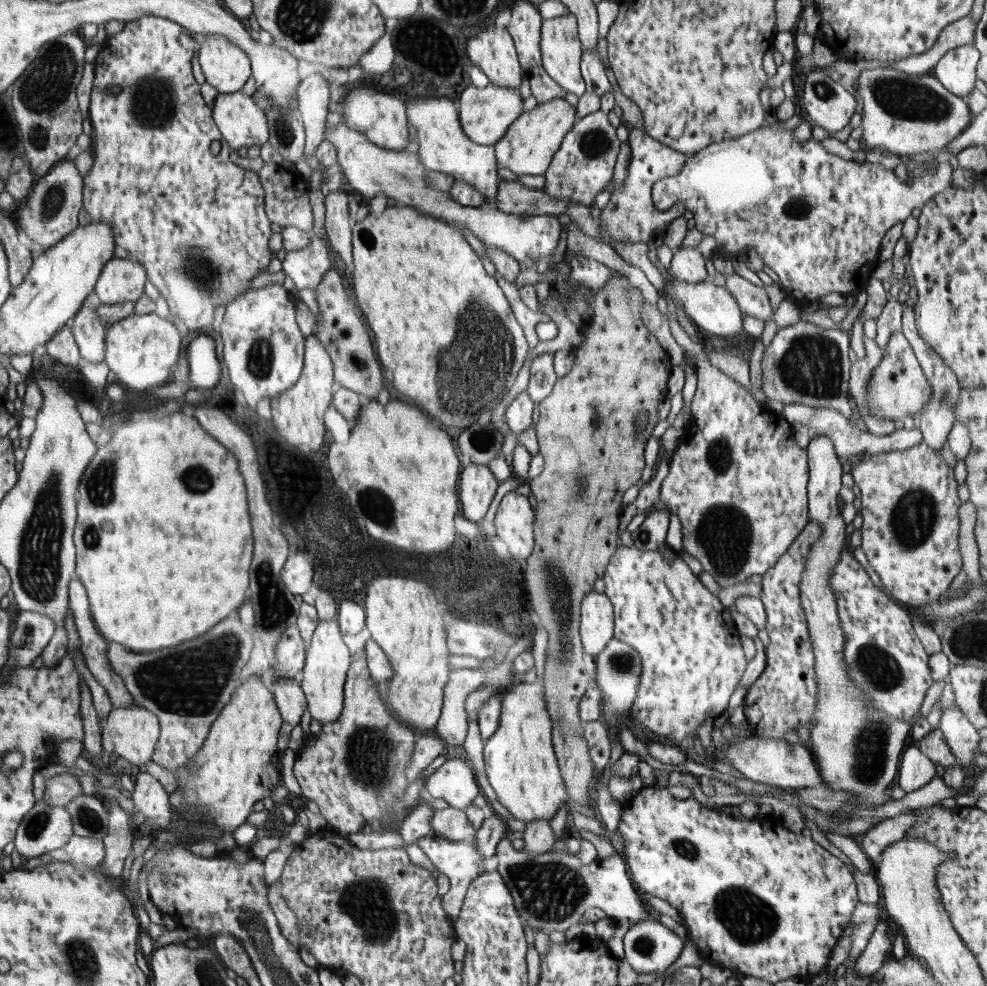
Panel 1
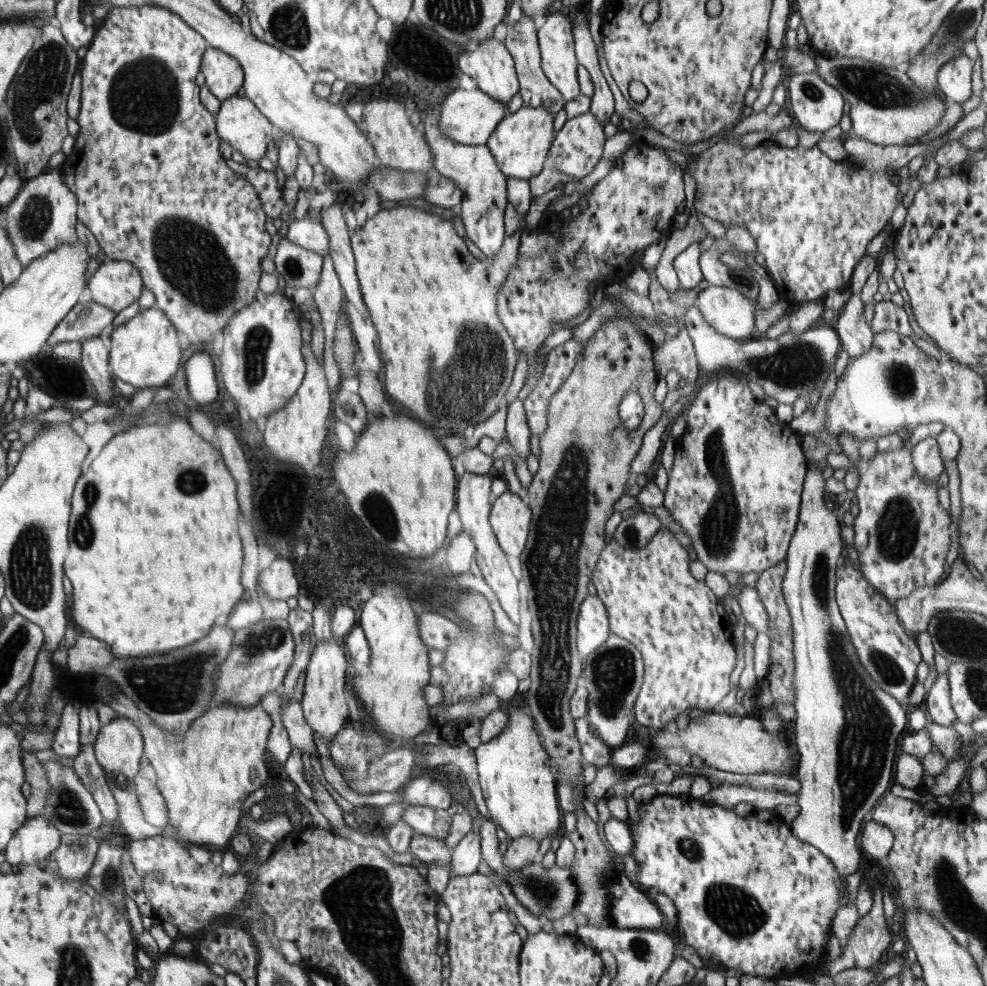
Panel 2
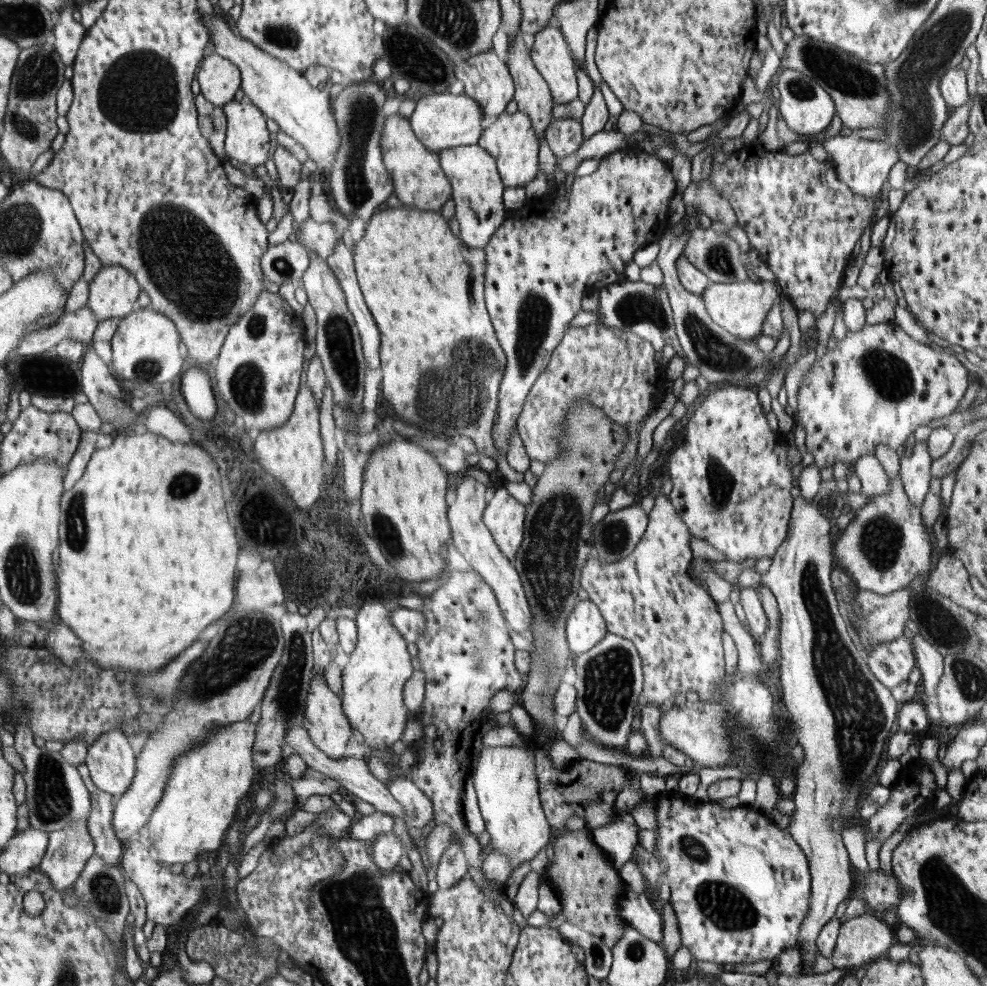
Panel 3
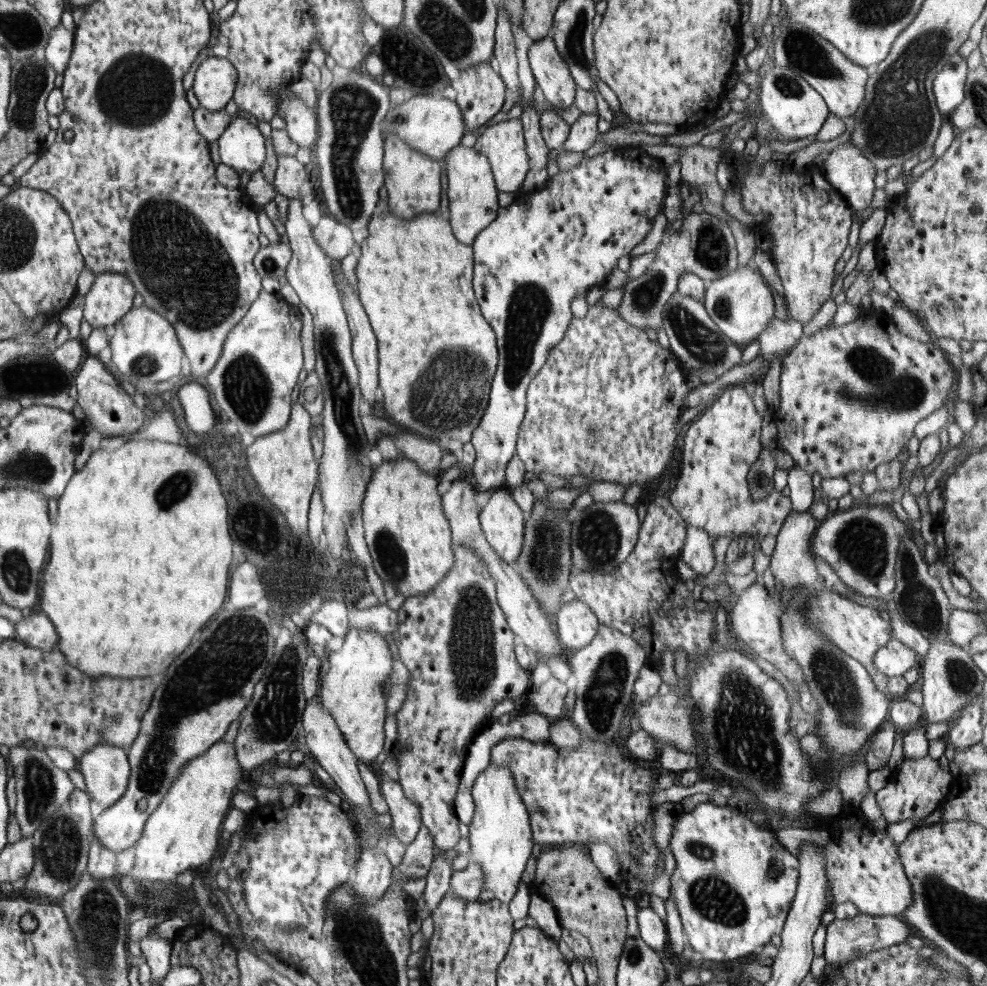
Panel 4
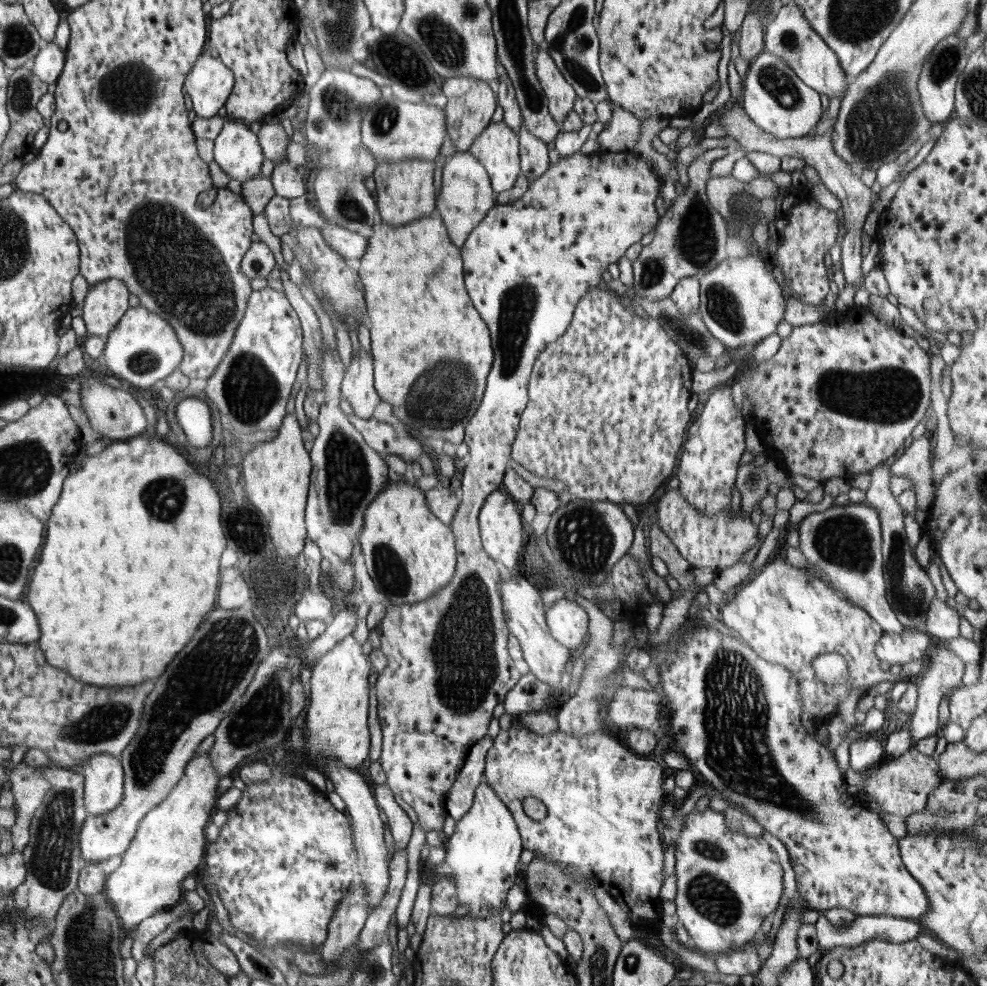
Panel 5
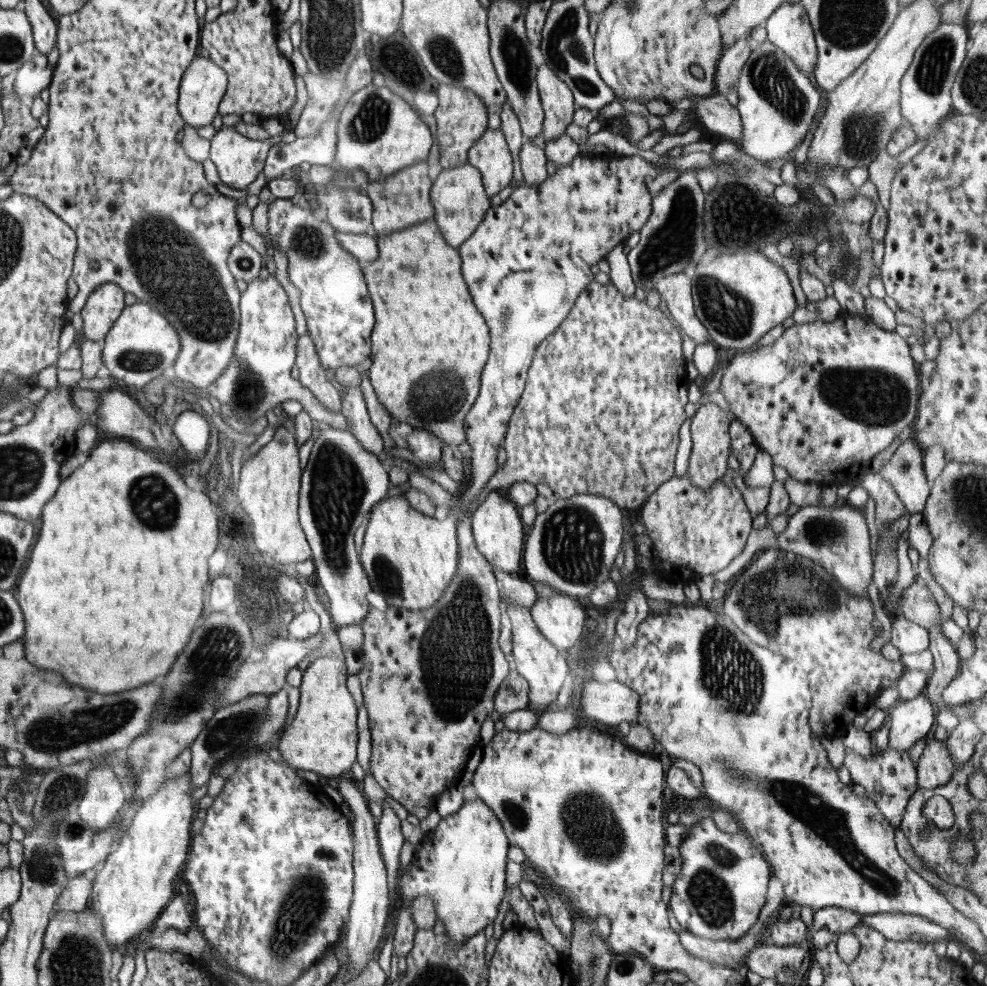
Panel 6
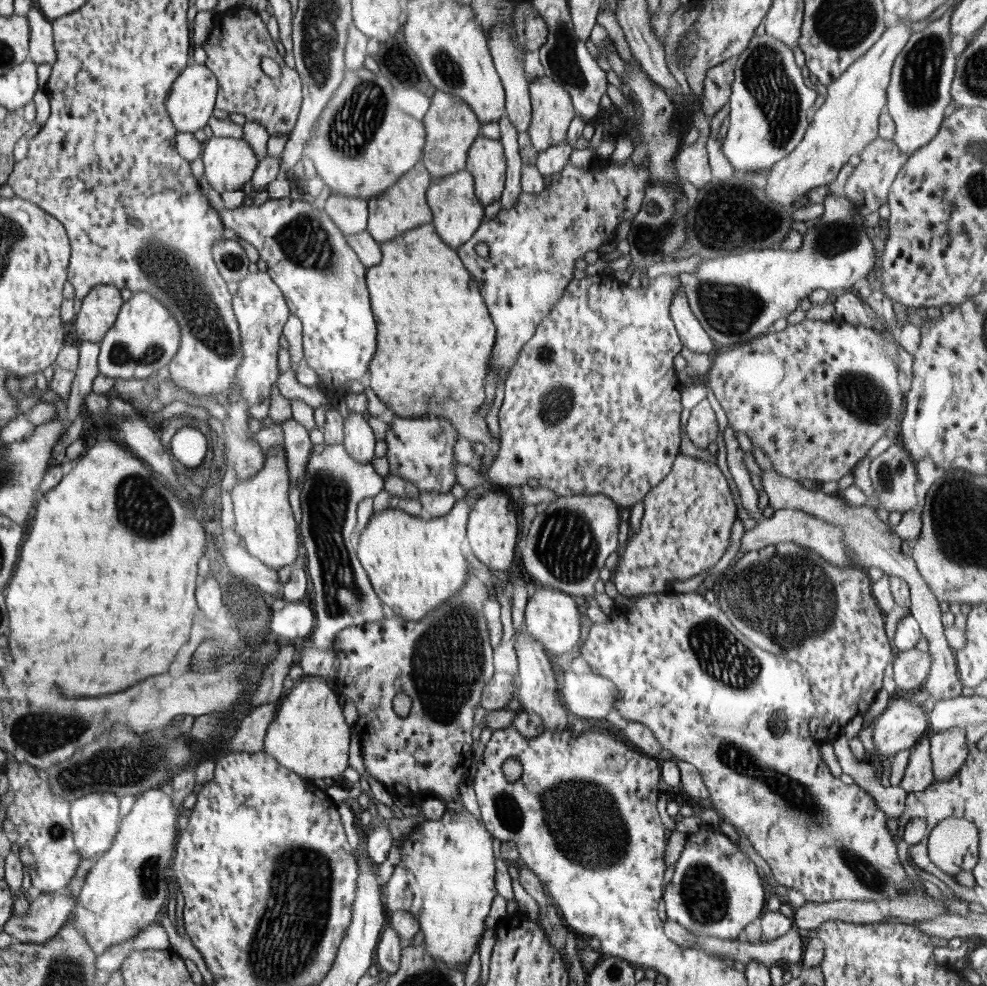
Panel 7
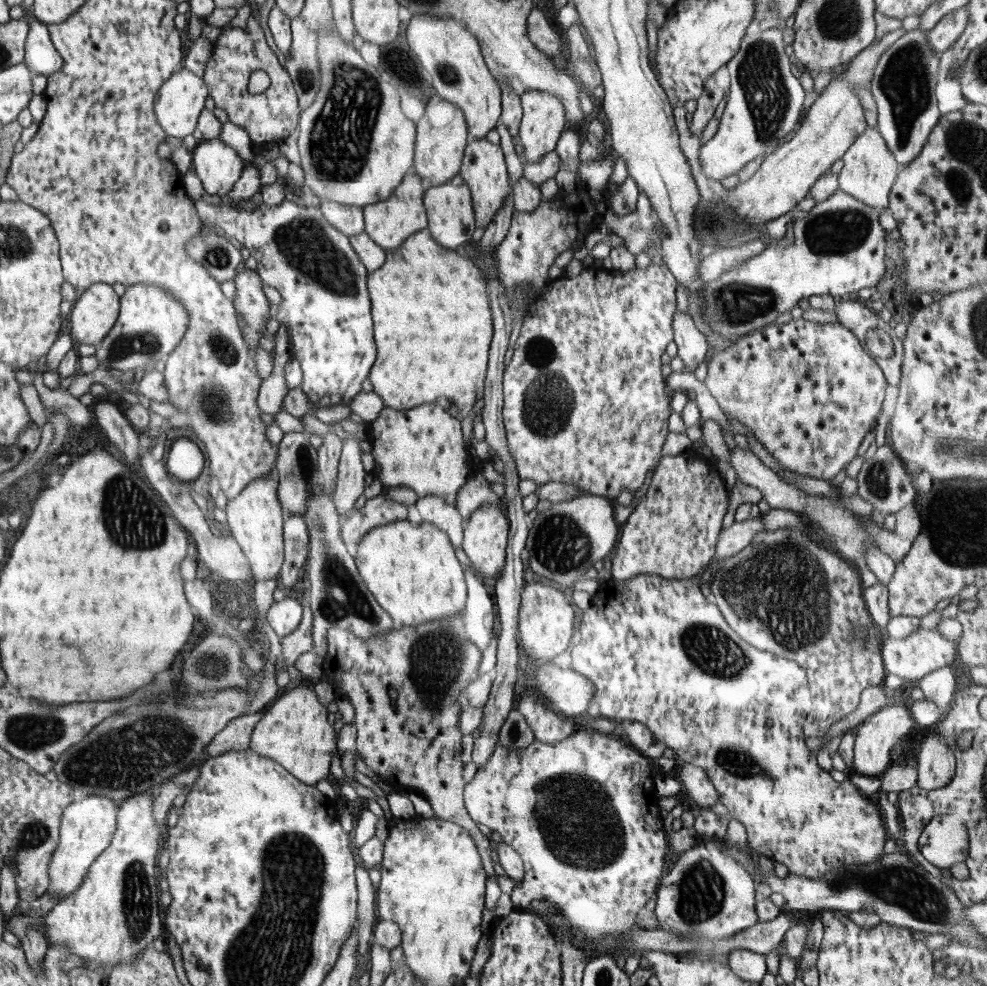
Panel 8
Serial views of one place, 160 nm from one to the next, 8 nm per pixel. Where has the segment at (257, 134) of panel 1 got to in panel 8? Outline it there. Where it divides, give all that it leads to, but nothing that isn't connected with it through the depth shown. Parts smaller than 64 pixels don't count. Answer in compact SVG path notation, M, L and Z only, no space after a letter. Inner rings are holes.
M220 139L204 140L192 151L193 165L208 194L223 196L233 190L248 162Z

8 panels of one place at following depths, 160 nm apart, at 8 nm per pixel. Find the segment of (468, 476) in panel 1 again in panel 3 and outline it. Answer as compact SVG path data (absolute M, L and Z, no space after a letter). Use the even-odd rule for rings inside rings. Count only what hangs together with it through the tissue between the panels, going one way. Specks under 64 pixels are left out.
M474 477L455 479L456 500L447 510L449 525L452 530L454 544L467 562L484 579L484 582L494 591L497 603L502 609L505 622L510 630L523 636L531 635L533 630L533 616L525 595L519 572L509 559L495 544L492 533L483 521L483 512L486 508L487 488Z

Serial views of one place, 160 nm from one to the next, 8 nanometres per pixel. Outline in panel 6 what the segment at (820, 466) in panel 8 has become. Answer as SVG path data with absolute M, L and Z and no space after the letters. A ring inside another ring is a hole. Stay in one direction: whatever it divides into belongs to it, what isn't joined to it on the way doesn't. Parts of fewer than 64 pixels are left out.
M844 316L842 320L836 319L834 322L824 322L821 319L812 323L796 323L792 327L785 330L785 332L776 340L773 344L762 346L758 345L753 347L751 350L741 350L738 352L736 357L734 357L731 362L728 364L728 367L723 367L723 375L721 379L720 392L725 397L726 401L729 404L730 410L735 414L735 419L746 426L747 430L750 431L754 438L756 439L757 445L764 452L768 452L772 457L773 464L777 464L778 466L782 466L785 468L793 479L802 481L802 482L815 482L816 484L820 484L821 482L826 482L828 485L842 485L843 483L854 482L857 480L858 476L869 470L870 463L872 458L878 454L878 452L882 452L885 448L888 448L900 434L902 434L902 430L906 430L906 428L912 427L914 425L915 420L917 419L918 412L918 400L920 396L921 388L918 387L918 364L914 361L914 358L910 355L910 345L907 342L911 340L906 340L901 338L895 331L886 331L882 330L868 320L867 316Z

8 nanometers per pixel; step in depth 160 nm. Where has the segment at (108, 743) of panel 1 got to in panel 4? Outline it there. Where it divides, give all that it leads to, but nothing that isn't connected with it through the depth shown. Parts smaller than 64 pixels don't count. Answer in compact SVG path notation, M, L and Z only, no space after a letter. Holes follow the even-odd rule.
M98 744L82 756L78 770L92 800L105 809L121 800L132 778L128 751L110 744Z

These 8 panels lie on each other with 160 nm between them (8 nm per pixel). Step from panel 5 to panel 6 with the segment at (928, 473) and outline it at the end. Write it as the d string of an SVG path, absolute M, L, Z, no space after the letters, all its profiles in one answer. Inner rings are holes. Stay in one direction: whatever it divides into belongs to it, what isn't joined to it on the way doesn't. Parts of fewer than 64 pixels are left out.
M909 438L896 449L892 458L878 472L892 484L899 499L912 515L924 510L931 493L931 486L923 469L923 453L914 438Z

